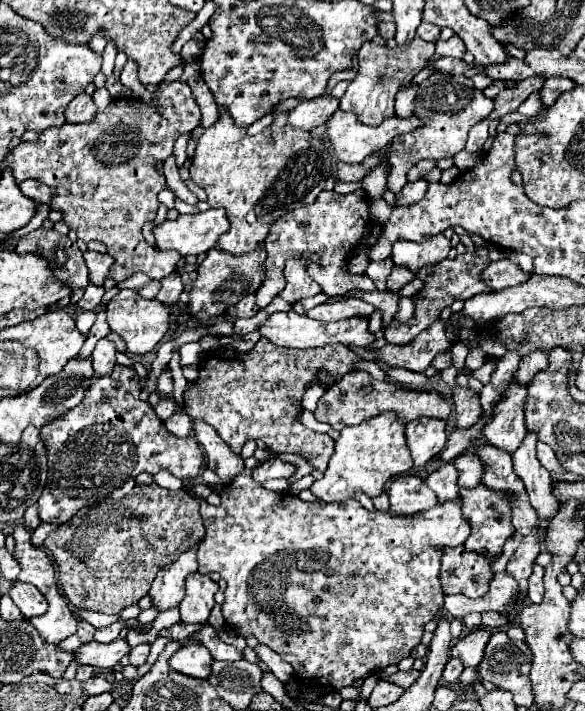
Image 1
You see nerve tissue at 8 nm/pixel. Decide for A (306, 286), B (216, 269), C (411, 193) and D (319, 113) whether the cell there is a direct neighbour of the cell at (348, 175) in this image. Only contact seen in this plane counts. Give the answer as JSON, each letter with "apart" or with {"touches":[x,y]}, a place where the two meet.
{"A":"apart","B":"apart","C":"apart","D":"apart"}

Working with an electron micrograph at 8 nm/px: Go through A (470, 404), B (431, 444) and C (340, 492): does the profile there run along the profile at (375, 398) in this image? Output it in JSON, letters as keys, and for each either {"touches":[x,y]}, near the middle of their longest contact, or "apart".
{"A":{"touches":[452,406]},"B":{"touches":[428,416]},"C":{"touches":[375,415]}}

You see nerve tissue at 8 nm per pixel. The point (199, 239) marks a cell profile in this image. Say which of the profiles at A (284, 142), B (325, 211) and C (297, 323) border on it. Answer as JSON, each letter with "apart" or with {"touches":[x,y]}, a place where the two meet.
{"A":{"touches":[228,221]},"B":"apart","C":"apart"}

